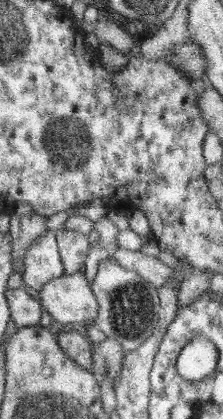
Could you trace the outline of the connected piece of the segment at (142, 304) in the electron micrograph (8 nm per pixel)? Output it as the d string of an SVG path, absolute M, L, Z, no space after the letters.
M110 256L99 262L91 289L99 303L99 316L94 320L96 328L107 338L116 339L126 353L137 350L155 332L159 322L159 310L162 308L158 287L136 270L129 270Z

